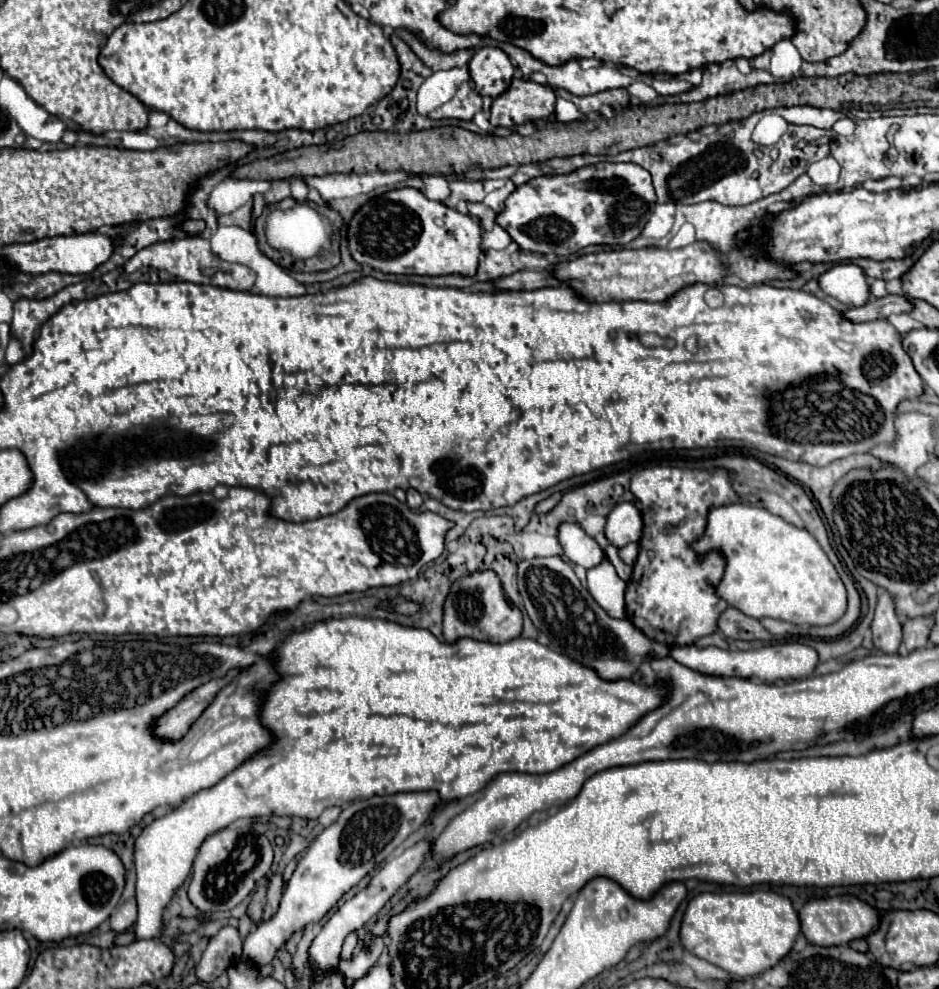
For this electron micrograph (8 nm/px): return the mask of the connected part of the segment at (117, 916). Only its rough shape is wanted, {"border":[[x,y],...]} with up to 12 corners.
{"border":[[135,897],[119,905],[109,919],[109,929],[123,933],[135,925]]}

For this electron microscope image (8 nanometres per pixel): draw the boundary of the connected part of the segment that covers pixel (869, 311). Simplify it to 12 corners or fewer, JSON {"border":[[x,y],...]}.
{"border":[[887,295],[863,307],[843,309],[853,323],[889,319],[913,311],[909,297]]}

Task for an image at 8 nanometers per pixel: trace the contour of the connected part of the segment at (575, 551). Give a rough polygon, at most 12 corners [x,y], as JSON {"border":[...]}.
{"border":[[575,523],[559,527],[569,561],[591,569],[607,559],[597,541]]}

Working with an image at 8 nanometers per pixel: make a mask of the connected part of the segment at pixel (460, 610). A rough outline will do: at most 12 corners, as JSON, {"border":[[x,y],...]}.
{"border":[[493,571],[457,579],[443,637],[505,643],[523,631]]}

